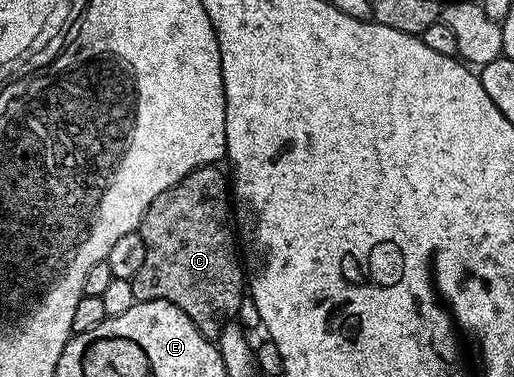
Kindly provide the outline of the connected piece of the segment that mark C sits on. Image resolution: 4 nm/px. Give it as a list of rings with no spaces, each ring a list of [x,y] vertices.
[[[219,166],[199,167],[198,170],[192,171],[184,180],[162,193],[148,207],[148,212],[144,214],[144,222],[140,224],[138,232],[145,242],[145,257],[143,258],[142,267],[138,269],[132,281],[134,289],[134,297],[137,303],[145,303],[146,301],[170,301],[170,305],[178,305],[178,309],[182,309],[182,313],[186,313],[186,317],[190,317],[190,321],[194,321],[194,325],[207,339],[213,341],[219,340],[222,329],[227,323],[233,322],[237,318],[236,314],[240,311],[240,306],[246,303],[246,268],[242,262],[241,252],[238,250],[238,235],[234,230],[234,207],[230,202],[230,179],[227,174],[220,172]]]

